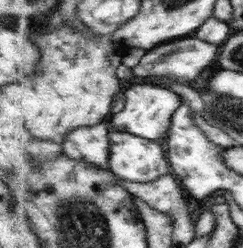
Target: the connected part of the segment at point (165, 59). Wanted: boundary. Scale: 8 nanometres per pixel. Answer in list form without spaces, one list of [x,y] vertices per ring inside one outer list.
[[[193,35],[191,39],[180,38],[179,41],[171,41],[149,51],[135,67],[135,75],[177,75],[185,79],[197,79],[203,73],[209,75],[207,71],[217,67],[219,47]]]

